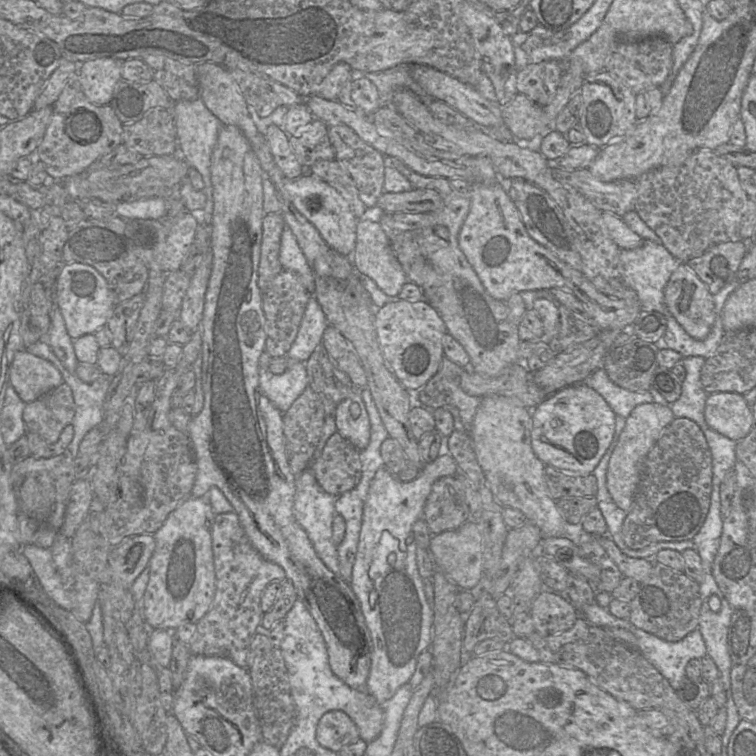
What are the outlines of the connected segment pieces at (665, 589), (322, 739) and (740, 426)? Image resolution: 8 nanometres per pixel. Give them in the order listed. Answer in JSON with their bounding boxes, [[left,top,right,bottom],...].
[[628,561,701,642],[316,710,360,753],[704,393,755,442]]

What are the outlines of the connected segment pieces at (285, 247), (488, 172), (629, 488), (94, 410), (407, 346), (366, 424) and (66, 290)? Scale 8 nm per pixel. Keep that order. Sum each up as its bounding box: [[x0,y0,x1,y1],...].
[[279,226,315,297],[458,156,641,331],[607,401,674,512],[24,340,111,458],[375,299,447,390],[333,389,370,451],[55,262,114,340]]

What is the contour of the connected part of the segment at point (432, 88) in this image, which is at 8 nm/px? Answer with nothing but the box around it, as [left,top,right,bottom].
[411,64,504,125]

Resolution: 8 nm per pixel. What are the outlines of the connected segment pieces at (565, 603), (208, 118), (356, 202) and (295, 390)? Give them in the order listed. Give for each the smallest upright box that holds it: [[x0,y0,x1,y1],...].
[[529,590,578,638],[172,97,223,222],[306,159,366,220],[258,351,308,413]]

